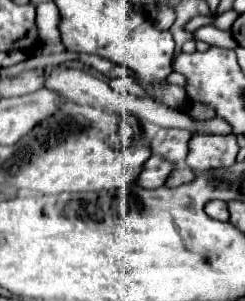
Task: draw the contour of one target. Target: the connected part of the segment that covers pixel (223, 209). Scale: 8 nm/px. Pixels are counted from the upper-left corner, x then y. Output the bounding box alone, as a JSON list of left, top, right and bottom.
[205,200,229,220]

